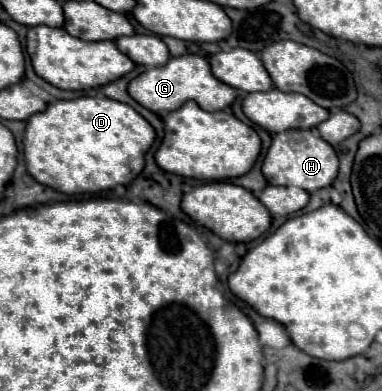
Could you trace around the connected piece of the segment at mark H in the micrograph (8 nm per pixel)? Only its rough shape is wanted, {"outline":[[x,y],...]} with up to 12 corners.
{"outline":[[313,129],[273,135],[261,171],[269,185],[313,193],[339,173]]}

